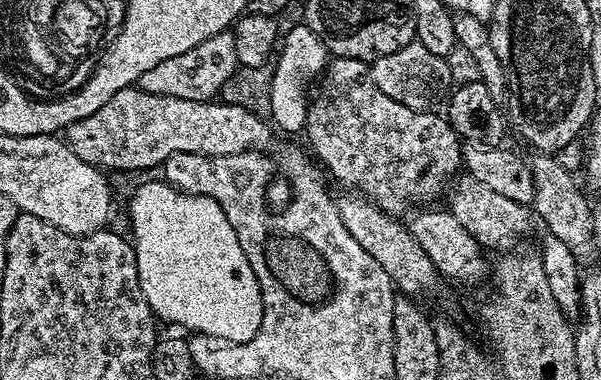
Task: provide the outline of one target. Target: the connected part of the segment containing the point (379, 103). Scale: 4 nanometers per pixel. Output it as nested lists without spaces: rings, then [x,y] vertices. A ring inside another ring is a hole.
[[[334,57],[327,64],[309,102],[304,137],[310,140],[315,153],[313,156],[321,162],[330,177],[332,175],[336,180],[343,181],[350,188],[347,190],[357,191],[383,213],[391,215],[402,215],[398,213],[405,209],[413,210],[437,202],[434,200],[442,192],[442,196],[447,192],[452,178],[463,168],[464,142],[445,116],[437,117],[434,111],[404,107],[404,103],[388,99],[388,95],[376,87],[370,74],[370,65],[351,57]]]

